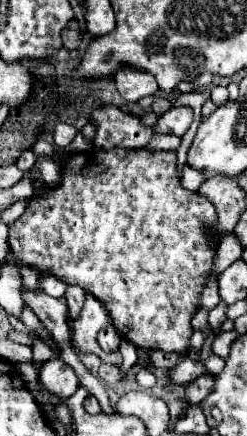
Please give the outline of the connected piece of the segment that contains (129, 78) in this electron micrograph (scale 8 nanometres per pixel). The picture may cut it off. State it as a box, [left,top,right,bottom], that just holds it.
[113,65,155,103]

